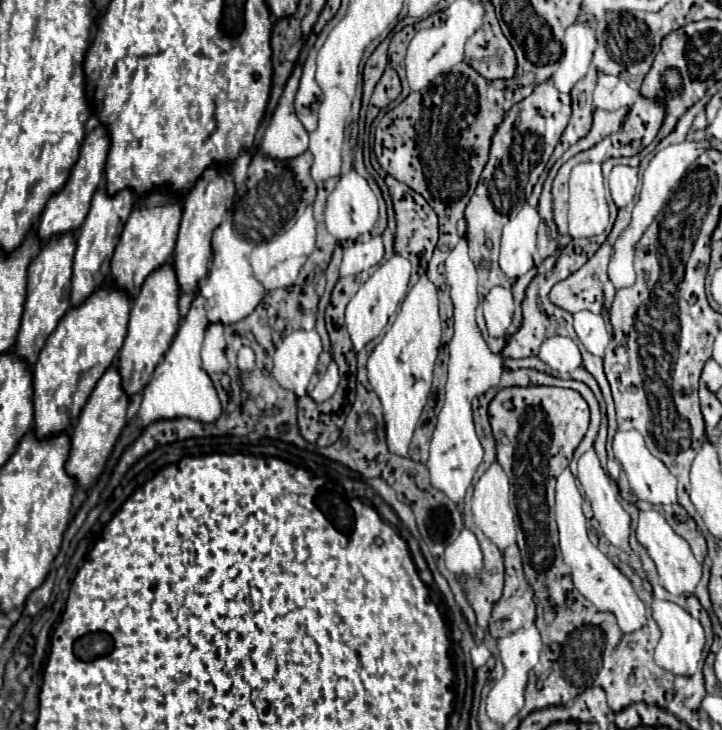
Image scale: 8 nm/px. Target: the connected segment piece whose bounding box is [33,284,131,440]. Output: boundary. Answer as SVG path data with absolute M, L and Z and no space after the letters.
M105 284L79 308L71 308L59 322L57 330L49 336L37 364L33 366L33 432L39 440L71 432L75 426L93 388L109 366L113 366L123 346L131 306L129 302L131 300L123 292Z

